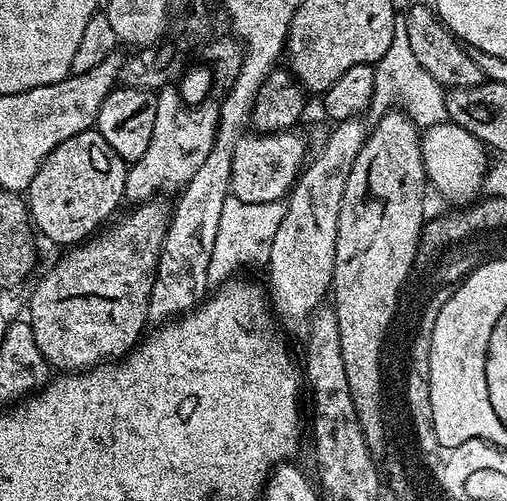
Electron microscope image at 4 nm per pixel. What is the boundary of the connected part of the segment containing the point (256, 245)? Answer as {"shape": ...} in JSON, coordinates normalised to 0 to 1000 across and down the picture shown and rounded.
{"shape":[[[448,401],[432,441],[432,459],[424,473],[424,491],[410,529],[414,567],[434,569],[450,563],[471,533],[471,525],[503,525],[525,531],[533,517],[533,489],[542,465],[562,433],[564,407],[544,405],[493,407]]]}

